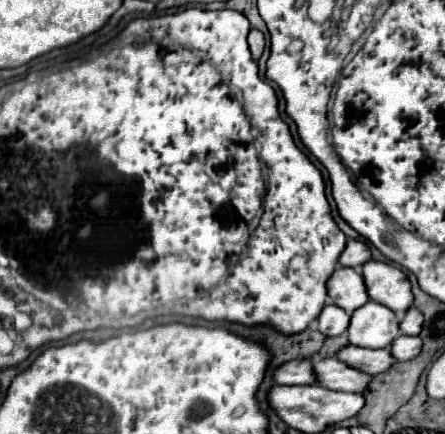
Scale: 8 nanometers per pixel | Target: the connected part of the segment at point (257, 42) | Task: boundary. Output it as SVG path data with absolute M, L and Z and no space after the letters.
M251 28L251 32L249 32L249 48L251 48L251 54L253 54L255 60L259 60L261 52L263 52L263 46L265 46L263 32L257 30L257 28Z

